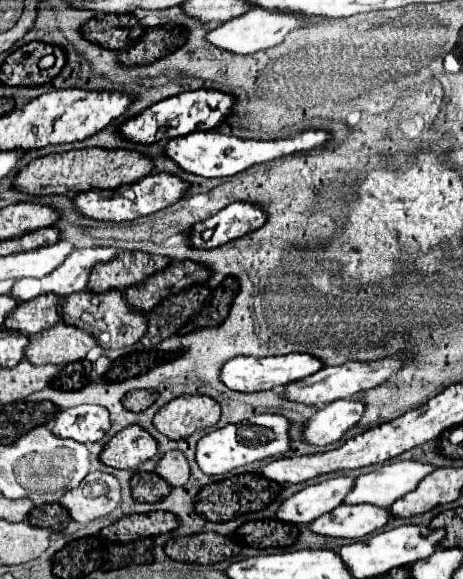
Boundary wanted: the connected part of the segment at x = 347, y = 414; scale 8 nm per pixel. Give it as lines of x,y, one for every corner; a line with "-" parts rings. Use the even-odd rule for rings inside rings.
340,399
324,405
312,417
306,419
302,441
310,445
336,443
350,427
354,427
364,415
364,403
358,399

